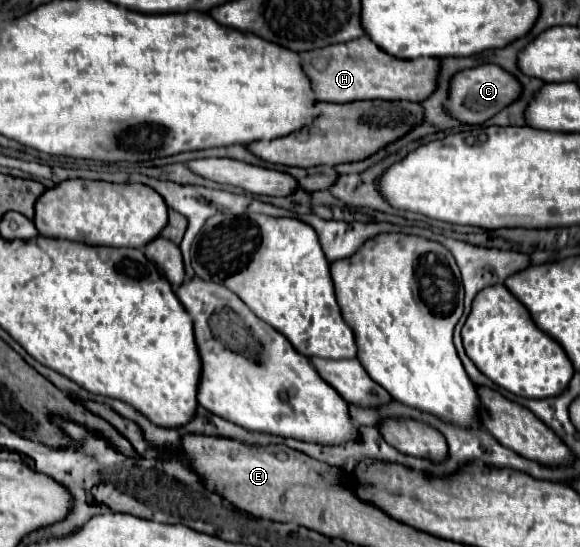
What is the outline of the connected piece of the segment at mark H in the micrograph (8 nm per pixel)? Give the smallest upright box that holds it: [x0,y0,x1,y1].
[299,37,439,103]

